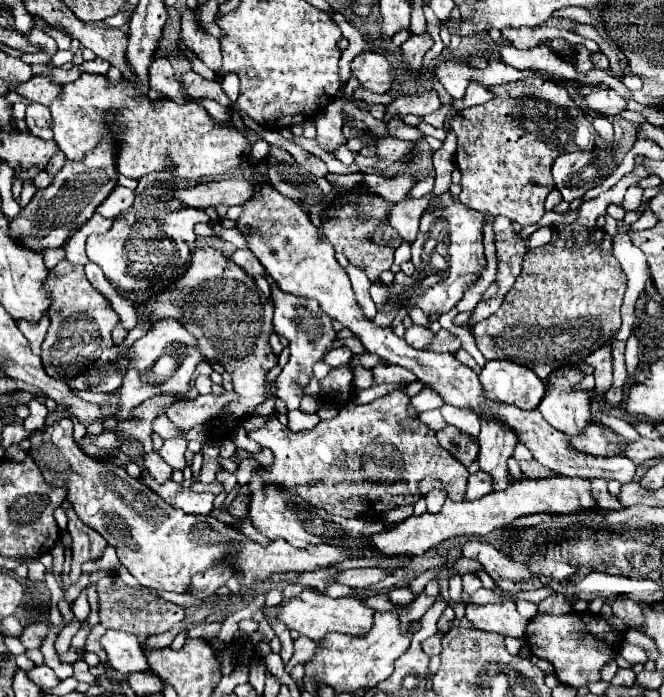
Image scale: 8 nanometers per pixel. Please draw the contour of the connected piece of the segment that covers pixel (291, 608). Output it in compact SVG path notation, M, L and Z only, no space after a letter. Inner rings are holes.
M302 592L296 598L290 598L286 602L280 602L278 606L264 606L264 616L270 620L284 622L288 630L294 630L298 634L308 636L316 642L323 639L328 633L344 632L344 634L364 634L372 626L372 614L374 610L364 606L356 598L328 598L318 592Z

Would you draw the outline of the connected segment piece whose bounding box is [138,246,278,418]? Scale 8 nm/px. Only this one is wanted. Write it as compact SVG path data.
M210 246L196 248L190 268L180 280L138 304L138 318L150 318L150 322L156 322L164 316L172 316L190 328L188 332L198 338L200 352L206 354L206 358L222 362L222 366L232 372L234 390L240 394L240 398L230 404L236 418L248 416L260 402L264 402L264 374L268 368L276 366L278 356L268 346L272 334L272 304L258 290L254 278L246 276L242 268L218 250Z

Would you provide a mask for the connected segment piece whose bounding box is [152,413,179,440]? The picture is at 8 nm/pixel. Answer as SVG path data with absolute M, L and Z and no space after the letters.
M166 413L159 415L153 422L153 431L164 440L175 437L179 434L174 424L168 419Z

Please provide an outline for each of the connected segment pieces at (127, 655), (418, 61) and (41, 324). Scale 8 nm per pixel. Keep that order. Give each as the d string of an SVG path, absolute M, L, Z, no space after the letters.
M106 630L100 644L108 656L108 664L120 672L146 672L150 670L142 654L142 640L130 632Z
M428 34L424 36L410 36L402 46L400 46L400 56L402 56L402 62L412 68L414 74L420 72L420 66L422 66L422 56L432 48L432 38Z
M44 314L44 318L40 318L38 322L26 322L26 320L22 320L22 322L16 322L16 326L28 338L32 352L40 356L40 344L42 344L42 340L46 336L48 326L50 326L50 316Z

